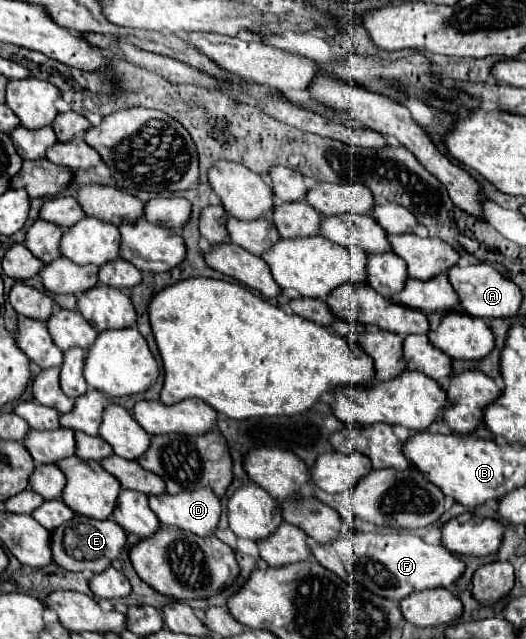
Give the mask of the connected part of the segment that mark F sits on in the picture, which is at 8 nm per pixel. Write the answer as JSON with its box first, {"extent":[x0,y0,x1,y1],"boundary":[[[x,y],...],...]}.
{"extent":[311,532,465,600],"boundary":[[[351,532],[349,536],[337,538],[331,544],[311,546],[313,556],[321,566],[335,572],[347,582],[359,582],[371,592],[403,600],[405,596],[429,588],[449,588],[465,572],[465,562],[451,554],[443,546],[431,546],[413,534],[373,534],[373,532]]]}

